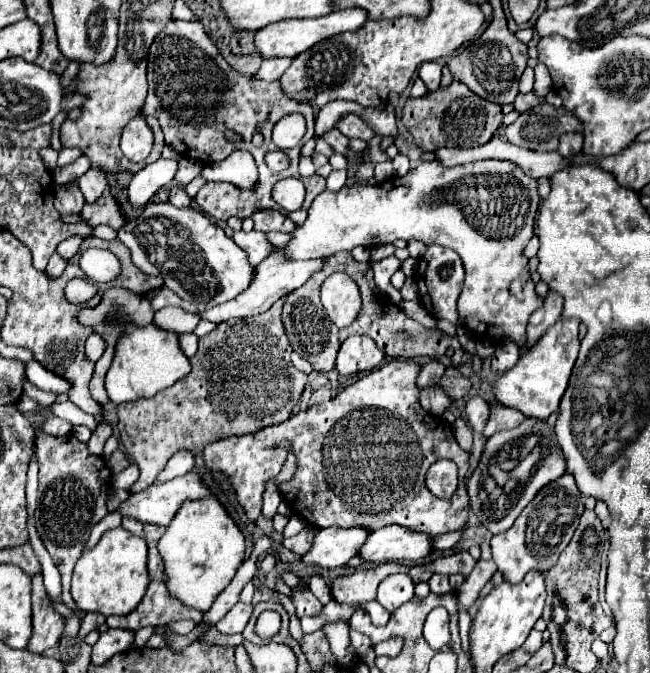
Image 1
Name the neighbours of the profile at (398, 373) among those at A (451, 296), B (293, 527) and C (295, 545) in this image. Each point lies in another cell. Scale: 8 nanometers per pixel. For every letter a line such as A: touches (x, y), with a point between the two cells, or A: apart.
A: apart
B: touches (301, 518)
C: touches (313, 525)

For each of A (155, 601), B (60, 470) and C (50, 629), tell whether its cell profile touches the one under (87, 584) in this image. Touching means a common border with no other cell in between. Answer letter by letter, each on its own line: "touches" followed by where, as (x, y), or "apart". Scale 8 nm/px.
A: touches (141, 598)
B: touches (70, 583)
C: apart

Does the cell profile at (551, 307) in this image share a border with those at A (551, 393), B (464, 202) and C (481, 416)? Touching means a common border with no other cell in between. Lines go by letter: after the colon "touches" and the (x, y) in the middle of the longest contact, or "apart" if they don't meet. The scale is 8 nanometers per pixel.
A: touches (544, 333)
B: touches (528, 321)
C: apart

